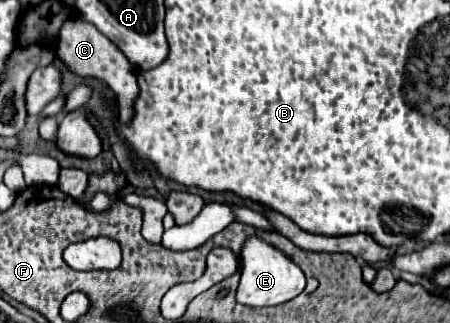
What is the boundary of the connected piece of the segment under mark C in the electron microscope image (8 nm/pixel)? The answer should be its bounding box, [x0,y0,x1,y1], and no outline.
[56,18,138,124]

